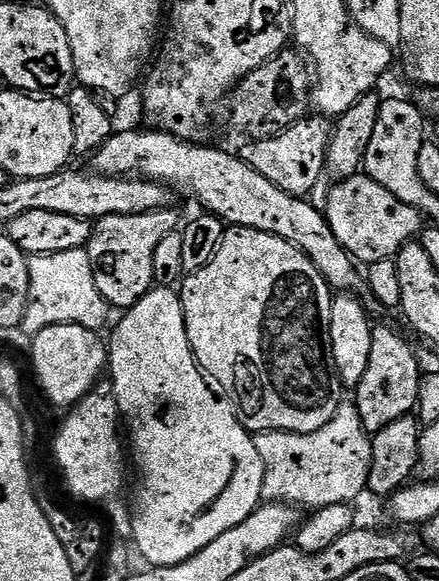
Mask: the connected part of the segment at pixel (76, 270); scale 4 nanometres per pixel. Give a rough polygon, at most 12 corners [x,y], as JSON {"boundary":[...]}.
{"boundary":[[85,249],[30,258],[33,336],[56,324],[101,331],[112,307]]}

